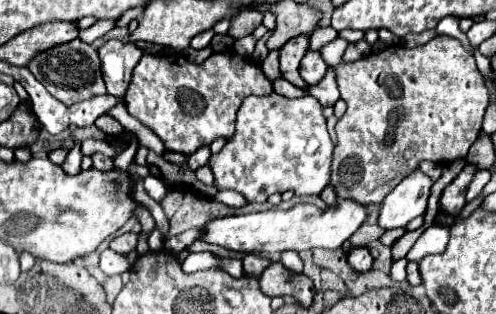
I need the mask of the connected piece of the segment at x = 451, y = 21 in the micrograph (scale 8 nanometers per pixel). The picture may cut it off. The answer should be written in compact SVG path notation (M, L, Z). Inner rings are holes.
M447 16L439 21L436 30L439 34L445 34L454 37L455 39L459 39L469 51L473 51L471 49L471 45L469 45L469 41L467 41L467 37L465 37L465 33L463 33L459 28L459 19L453 16Z

